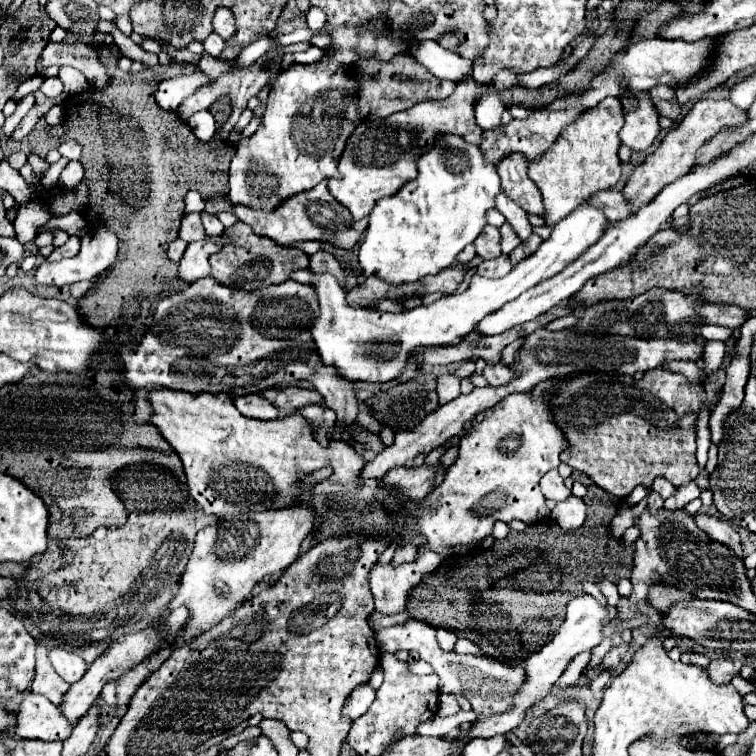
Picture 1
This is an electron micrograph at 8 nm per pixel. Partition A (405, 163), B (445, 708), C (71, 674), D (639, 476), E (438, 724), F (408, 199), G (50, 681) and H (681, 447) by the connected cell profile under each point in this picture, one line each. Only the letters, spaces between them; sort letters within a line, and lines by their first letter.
A
B
C
D H
E
F
G

